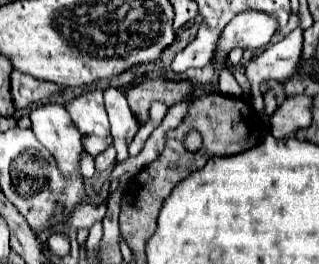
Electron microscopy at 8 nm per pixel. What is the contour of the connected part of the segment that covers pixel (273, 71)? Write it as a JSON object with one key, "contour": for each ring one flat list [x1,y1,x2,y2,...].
{"contour":[[298,26,280,42,268,46,260,56,252,58,246,66,246,76,251,82,252,104,254,110,270,127,270,119,264,111,264,100,260,91,260,84,268,80,288,82,298,74,298,64,302,56,302,28]]}

